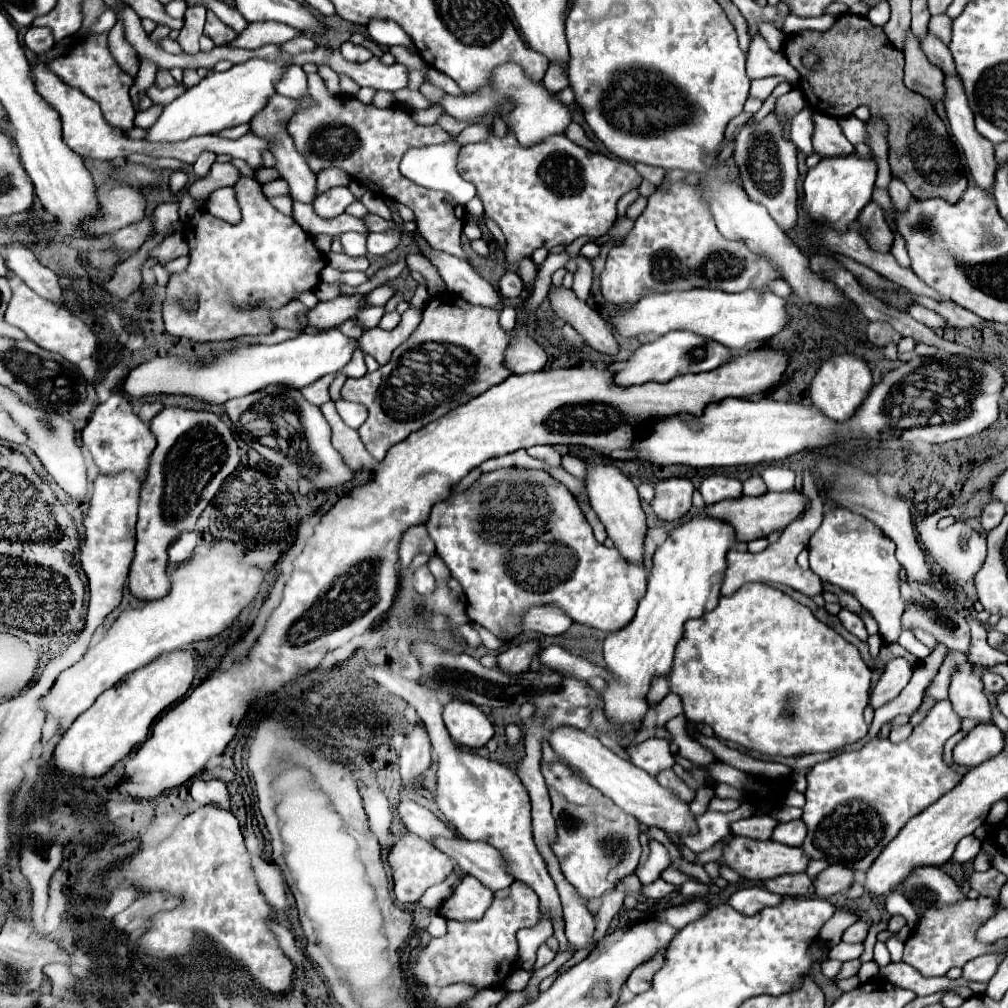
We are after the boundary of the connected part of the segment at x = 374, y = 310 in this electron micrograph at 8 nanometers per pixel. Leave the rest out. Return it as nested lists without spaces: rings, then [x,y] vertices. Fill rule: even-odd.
[[[367,306],[367,308],[361,310],[361,314],[357,314],[355,320],[365,322],[365,330],[369,330],[369,328],[375,328],[379,324],[379,320],[381,320],[383,314],[385,314],[383,306]]]

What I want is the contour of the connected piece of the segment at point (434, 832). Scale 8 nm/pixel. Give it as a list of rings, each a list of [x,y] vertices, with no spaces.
[[[401,800],[399,802],[399,818],[407,826],[409,832],[423,836],[425,840],[433,840],[435,836],[455,836],[453,830],[449,830],[433,812],[419,806],[413,800]]]

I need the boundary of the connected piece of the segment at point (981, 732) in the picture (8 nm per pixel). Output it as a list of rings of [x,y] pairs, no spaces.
[[[995,724],[975,726],[955,748],[953,760],[959,766],[979,766],[981,762],[997,756],[1005,746],[1005,736]]]

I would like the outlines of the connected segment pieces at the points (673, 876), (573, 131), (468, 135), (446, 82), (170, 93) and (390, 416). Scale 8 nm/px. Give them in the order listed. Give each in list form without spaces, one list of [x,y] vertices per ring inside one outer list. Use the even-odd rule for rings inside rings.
[[[675,868],[665,870],[665,872],[661,874],[661,878],[663,878],[663,880],[667,880],[667,882],[671,882],[673,886],[681,886],[683,882],[687,882],[687,880],[689,880],[683,872],[679,872],[679,870],[675,870]]]
[[[573,121],[568,126],[565,134],[571,141],[575,142],[576,144],[579,144],[593,152],[598,152],[596,144],[587,137],[583,128],[576,122]]]
[[[473,124],[473,126],[465,128],[465,130],[457,136],[457,140],[459,140],[461,146],[463,146],[463,144],[469,144],[469,142],[479,142],[479,140],[487,138],[487,132],[489,132],[489,128],[479,126],[479,124]]]
[[[436,71],[436,80],[434,80],[434,86],[442,89],[446,94],[450,94],[452,96],[467,96],[467,94],[463,94],[461,92],[461,88],[456,84],[454,80],[452,80],[449,76]]]
[[[183,84],[171,86],[171,88],[151,86],[151,88],[147,90],[147,94],[149,94],[149,98],[153,100],[153,104],[169,104],[169,102],[173,102],[177,96],[181,96],[185,90],[187,90],[187,88],[185,88]]]
[[[451,292],[433,296],[423,310],[423,320],[419,328],[393,352],[391,360],[373,374],[365,374],[357,380],[347,378],[341,390],[343,400],[359,402],[369,410],[367,420],[361,424],[361,440],[365,448],[375,456],[375,460],[383,460],[387,450],[393,444],[405,440],[411,432],[427,426],[449,410],[469,402],[471,398],[487,392],[491,386],[507,380],[511,372],[503,366],[503,354],[511,342],[511,336],[513,332],[507,332],[499,326],[499,314],[495,310],[469,304],[467,300]]]

